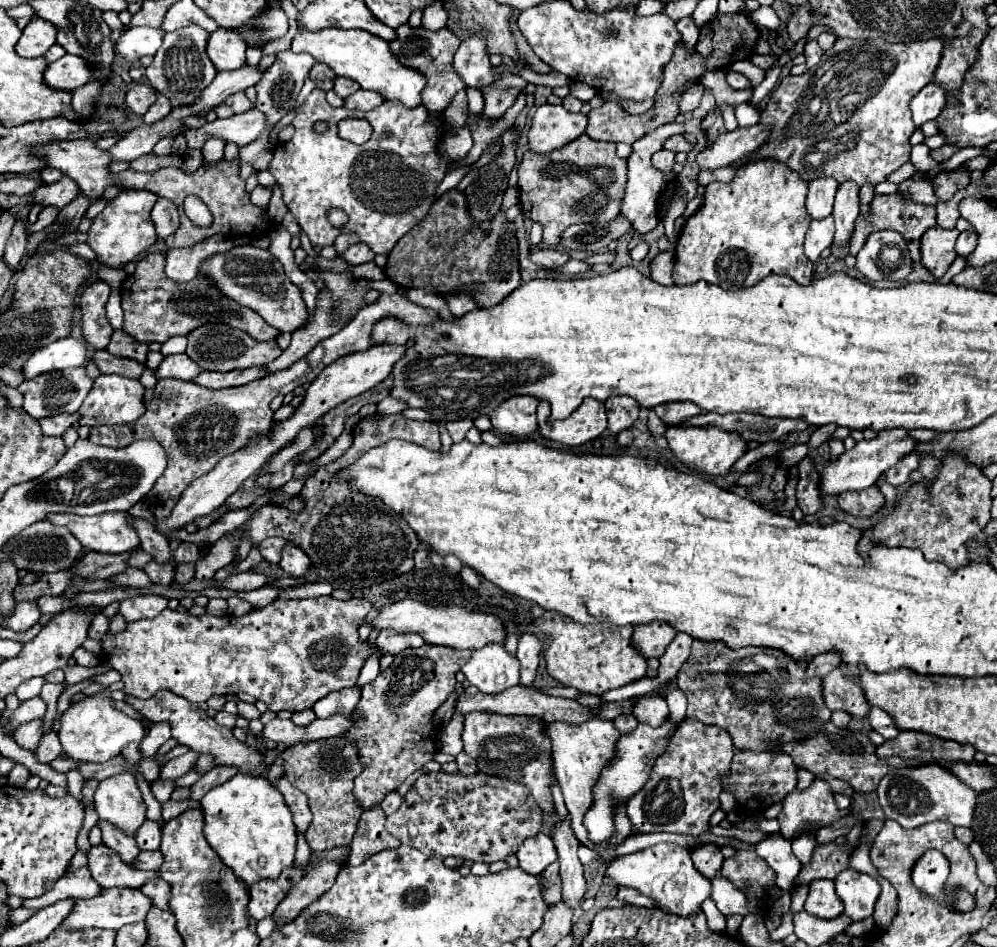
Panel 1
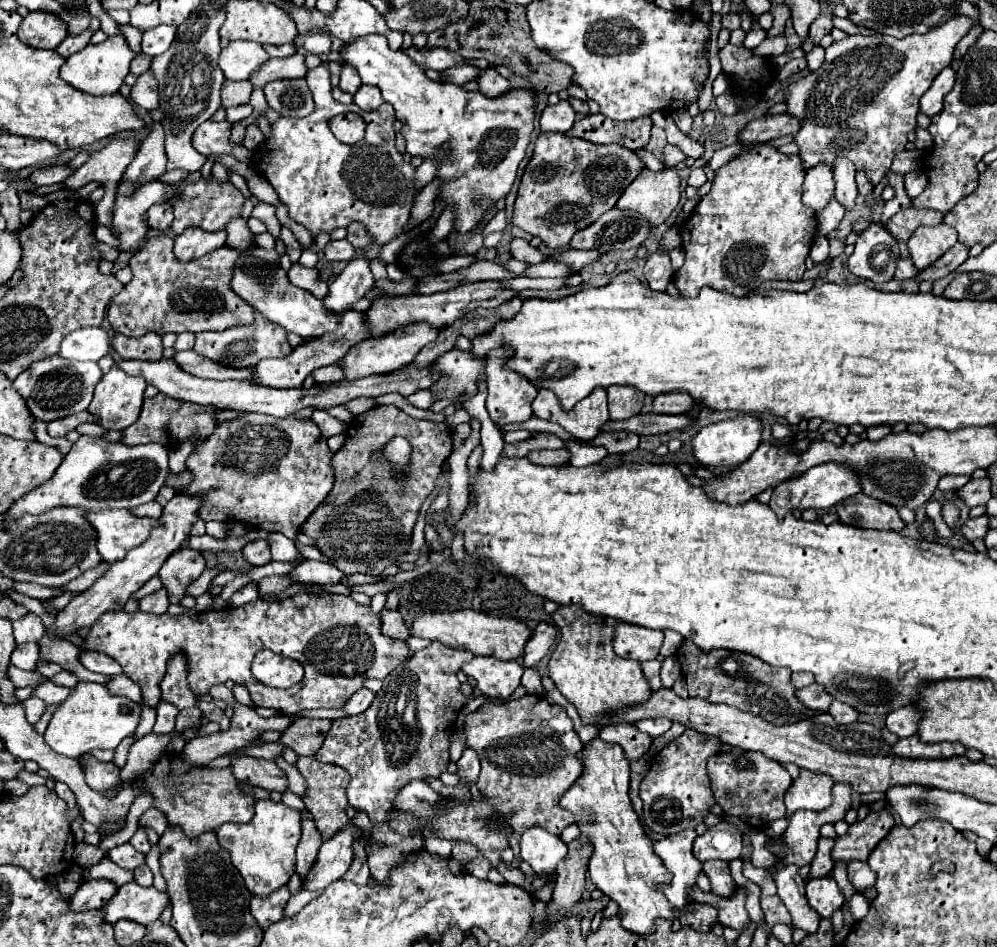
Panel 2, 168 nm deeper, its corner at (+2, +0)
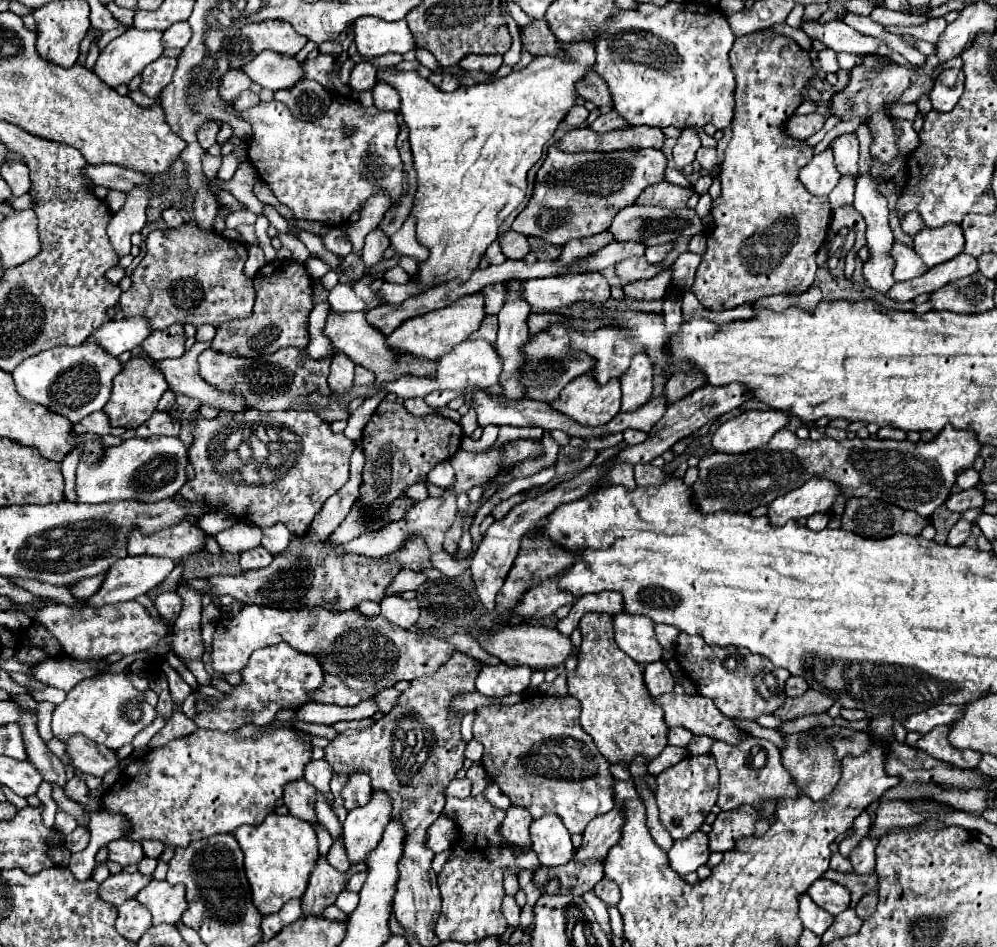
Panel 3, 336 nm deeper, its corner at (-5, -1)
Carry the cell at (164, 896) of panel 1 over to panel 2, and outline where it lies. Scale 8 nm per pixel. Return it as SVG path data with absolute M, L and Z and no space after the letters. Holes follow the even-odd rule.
M147 864L135 868L133 870L133 876L135 876L135 882L141 884L141 886L151 886L153 884L153 874L151 874L151 870L149 870Z

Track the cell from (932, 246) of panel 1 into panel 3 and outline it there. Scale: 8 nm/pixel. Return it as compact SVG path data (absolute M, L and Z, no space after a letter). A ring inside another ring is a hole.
M944 225L936 229L922 229L914 237L914 251L928 267L940 265L964 249L964 235L960 225Z

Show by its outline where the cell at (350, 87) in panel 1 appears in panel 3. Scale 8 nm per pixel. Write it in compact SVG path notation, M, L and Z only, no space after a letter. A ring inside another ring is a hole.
M370 61L356 63L350 75L350 87L356 91L370 91L376 85L376 67Z

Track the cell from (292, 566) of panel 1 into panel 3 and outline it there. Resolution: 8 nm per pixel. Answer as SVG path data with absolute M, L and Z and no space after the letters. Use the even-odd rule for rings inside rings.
M276 523L272 527L264 527L262 529L262 545L272 553L272 555L282 555L288 551L290 543L292 543L292 533L282 525Z

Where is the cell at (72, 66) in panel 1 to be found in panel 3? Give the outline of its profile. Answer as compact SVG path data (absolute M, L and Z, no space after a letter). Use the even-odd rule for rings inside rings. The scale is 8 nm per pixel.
M130 27L126 33L112 39L104 49L100 49L100 55L94 63L94 75L100 77L102 83L106 83L108 87L128 85L132 77L140 75L148 63L156 61L162 55L164 45L160 43L160 37L162 37L162 31L140 31L136 27Z

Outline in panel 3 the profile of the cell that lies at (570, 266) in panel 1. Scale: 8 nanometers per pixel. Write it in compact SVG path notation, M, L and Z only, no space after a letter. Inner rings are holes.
M495 240L486 250L485 255L490 264L502 264L506 258L504 257L503 253L500 251L499 241Z

